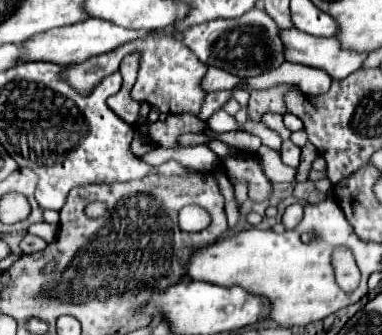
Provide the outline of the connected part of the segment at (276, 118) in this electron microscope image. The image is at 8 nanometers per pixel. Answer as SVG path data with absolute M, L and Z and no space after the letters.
M263 114L261 118L271 130L275 130L283 140L287 140L291 136L291 132L285 128L285 124L281 124L281 116L279 114Z

